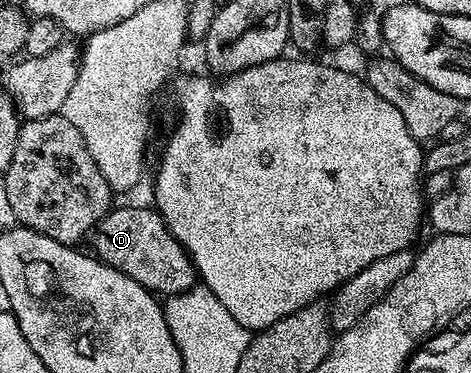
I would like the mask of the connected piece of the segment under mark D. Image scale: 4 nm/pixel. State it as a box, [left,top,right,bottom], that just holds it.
[91,205,198,295]

